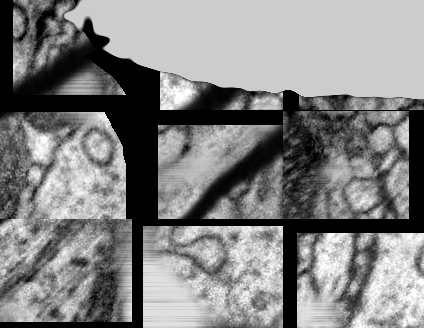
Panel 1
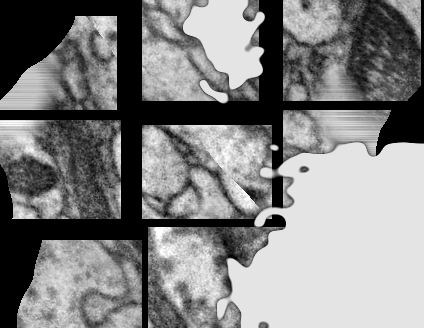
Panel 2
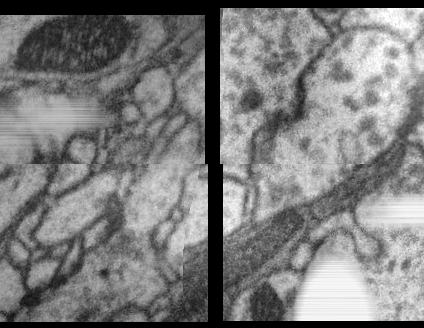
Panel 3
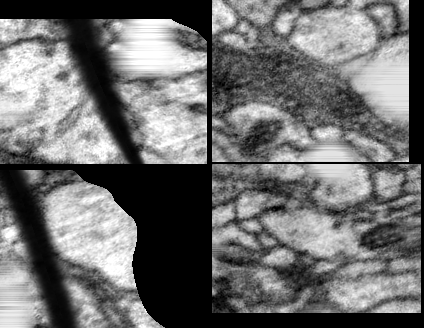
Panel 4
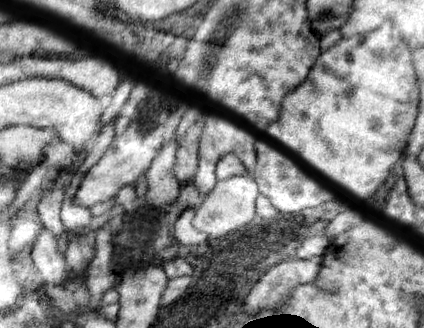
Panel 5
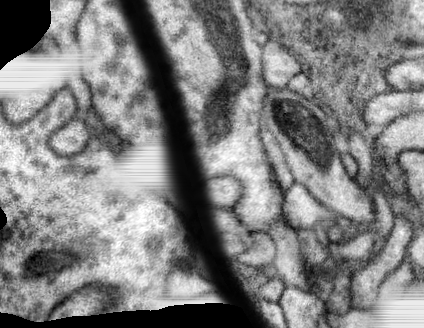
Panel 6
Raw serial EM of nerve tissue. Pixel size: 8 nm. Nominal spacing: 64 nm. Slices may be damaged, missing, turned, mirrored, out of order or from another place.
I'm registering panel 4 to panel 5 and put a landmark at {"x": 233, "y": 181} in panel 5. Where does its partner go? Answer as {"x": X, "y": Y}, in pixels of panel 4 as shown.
{"x": 369, "y": 24}

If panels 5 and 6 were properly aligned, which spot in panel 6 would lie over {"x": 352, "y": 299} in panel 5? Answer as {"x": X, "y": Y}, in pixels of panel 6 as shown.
{"x": 155, "y": 297}

